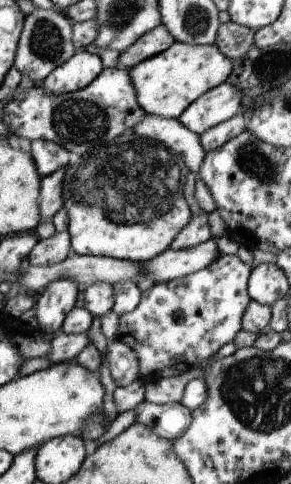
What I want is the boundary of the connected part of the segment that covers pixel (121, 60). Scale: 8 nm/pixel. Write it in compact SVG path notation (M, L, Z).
M160 23L155 28L143 33L124 52L120 52L117 57L117 63L130 69L137 63L162 53L174 42L175 39L171 36L171 33L168 33L168 30Z

